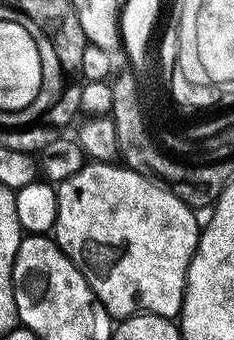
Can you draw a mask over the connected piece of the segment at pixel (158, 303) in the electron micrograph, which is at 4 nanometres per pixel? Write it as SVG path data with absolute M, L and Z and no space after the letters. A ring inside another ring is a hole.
M87 162L71 178L67 178L62 184L56 185L57 189L57 226L55 229L55 239L57 244L71 258L73 265L87 278L91 290L103 302L103 306L109 315L114 318L124 318L135 316L142 312L150 312L156 316L168 316L170 318L180 317L181 304L185 301L185 279L189 273L189 263L185 261L185 248L197 248L199 239L199 229L196 226L196 214L193 212L185 216L185 211L190 205L186 201L181 201L176 191L162 186L156 179L150 178L143 172L136 172L133 168L127 168L117 162L100 163Z

